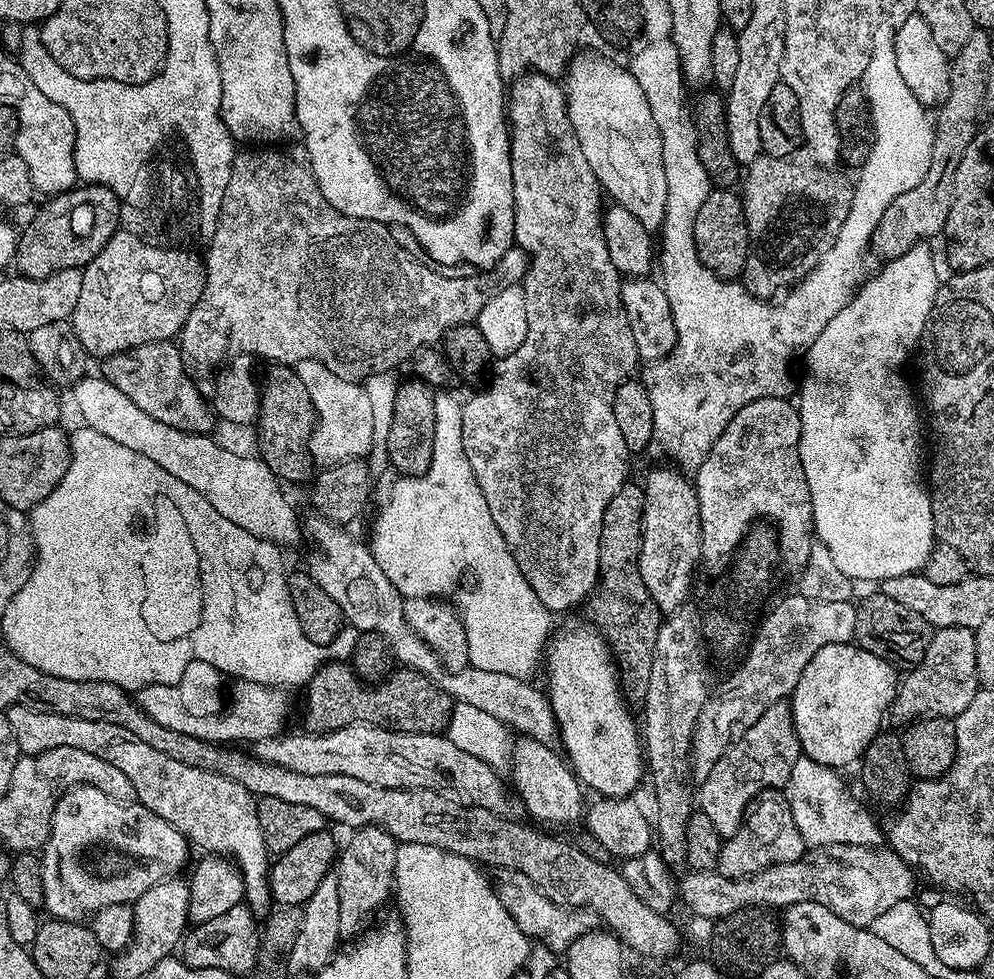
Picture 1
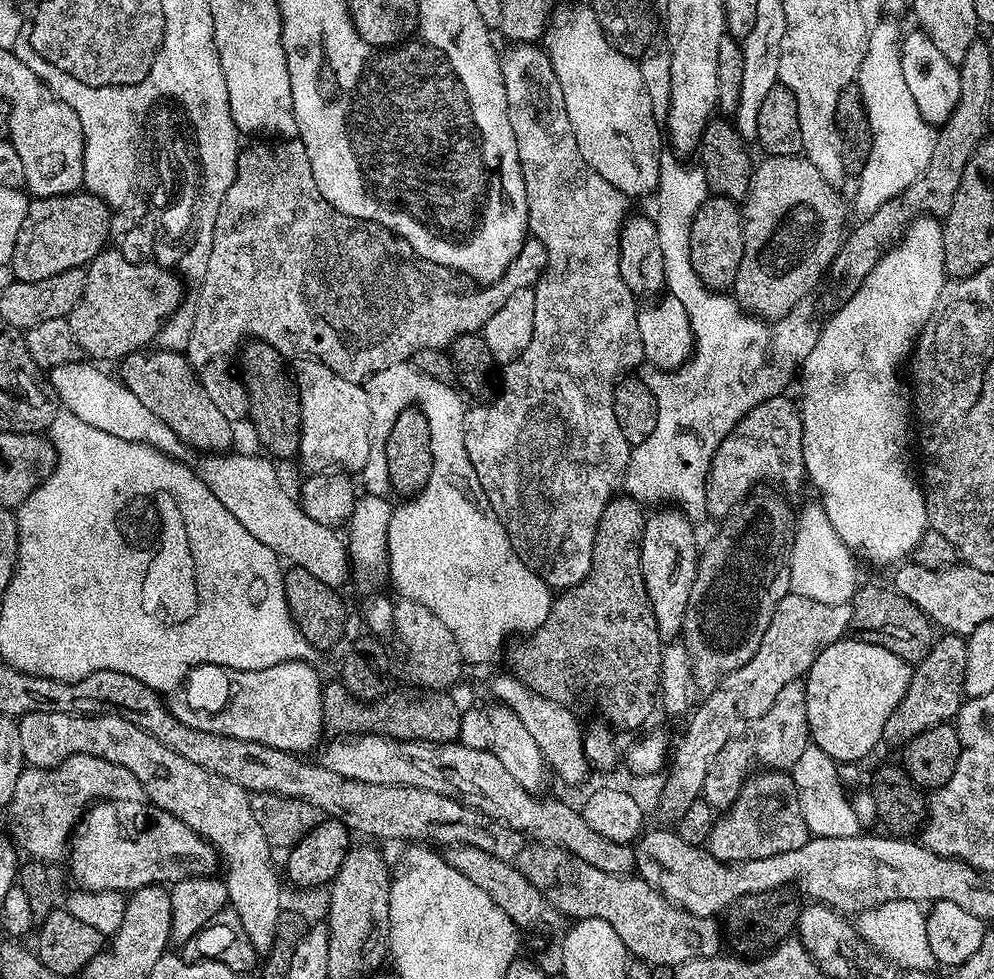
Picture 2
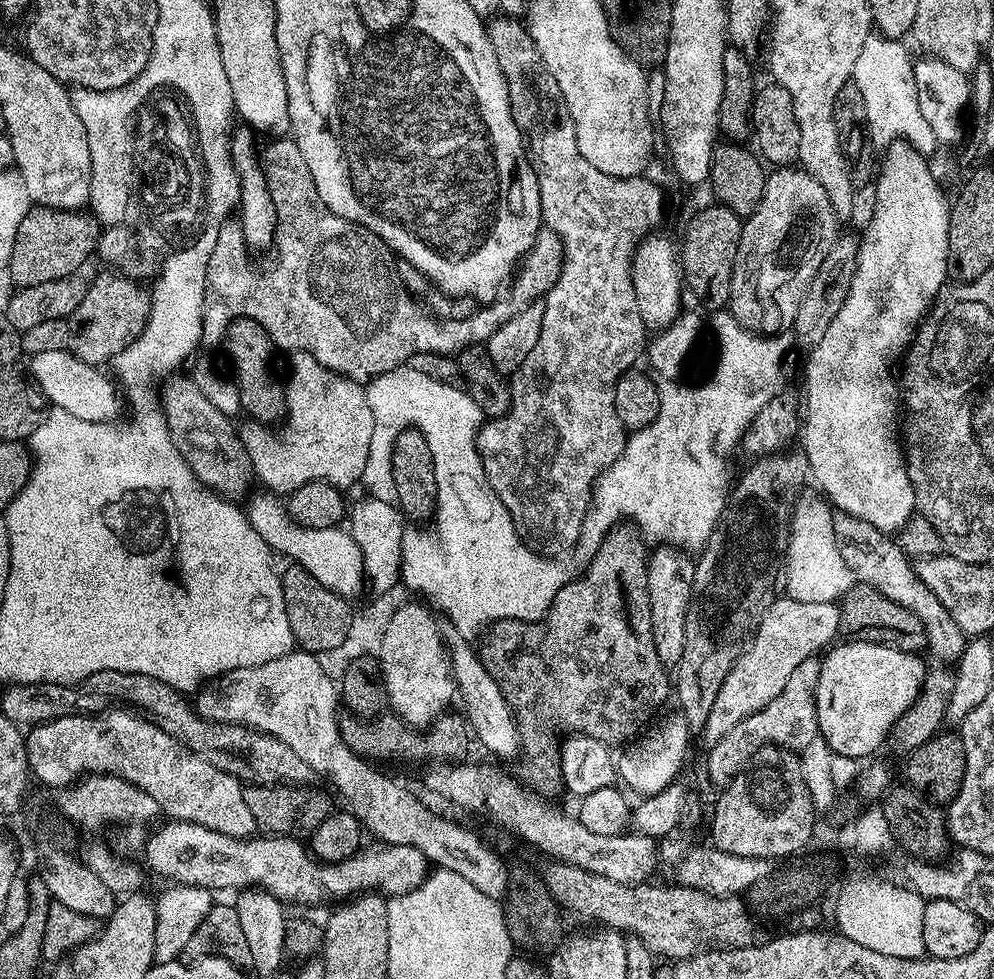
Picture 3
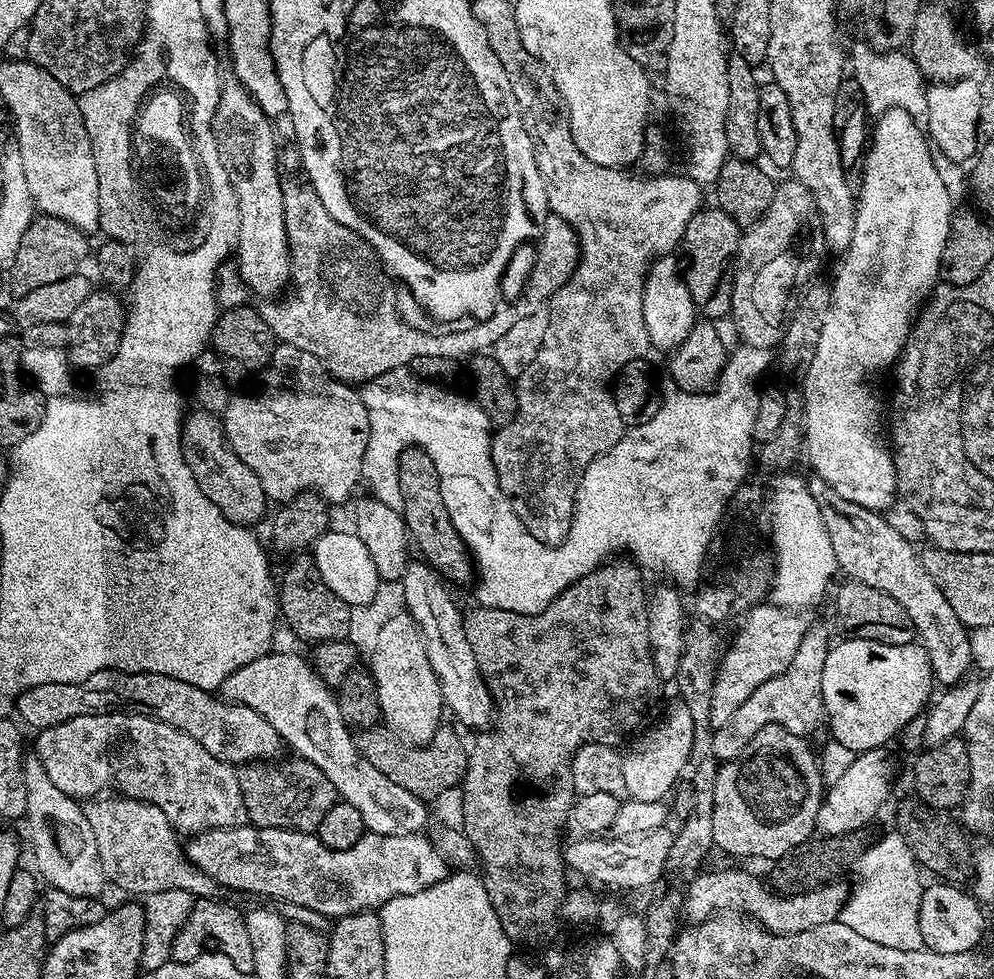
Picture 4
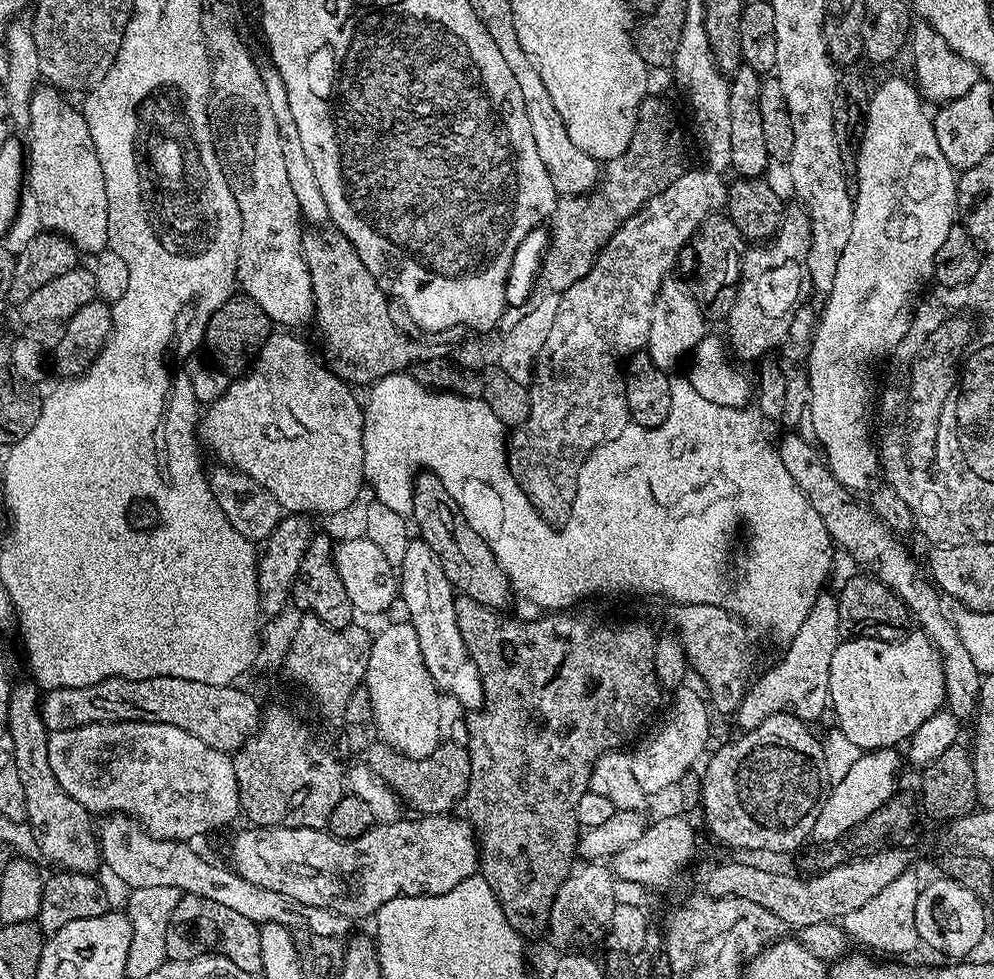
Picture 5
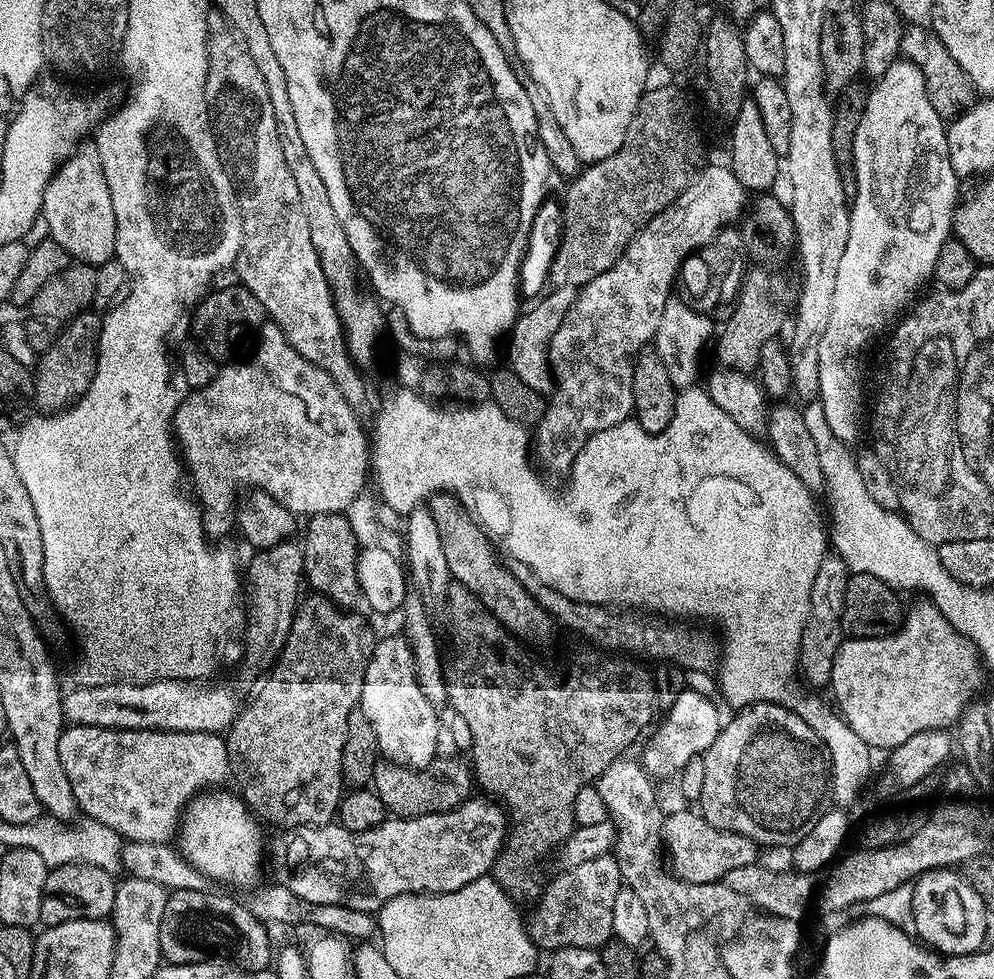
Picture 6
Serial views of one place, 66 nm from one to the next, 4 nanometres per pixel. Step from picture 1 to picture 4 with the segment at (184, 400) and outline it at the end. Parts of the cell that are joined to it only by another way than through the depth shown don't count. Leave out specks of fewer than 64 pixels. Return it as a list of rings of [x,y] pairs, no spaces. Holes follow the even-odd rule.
[[[196,410],[183,417],[180,425],[180,445],[184,451],[184,464],[190,466],[192,480],[198,482],[201,496],[207,498],[230,522],[237,526],[256,526],[264,516],[266,497],[262,482],[258,482],[258,474],[242,462],[238,454],[224,439],[224,425],[221,417],[214,412]]]

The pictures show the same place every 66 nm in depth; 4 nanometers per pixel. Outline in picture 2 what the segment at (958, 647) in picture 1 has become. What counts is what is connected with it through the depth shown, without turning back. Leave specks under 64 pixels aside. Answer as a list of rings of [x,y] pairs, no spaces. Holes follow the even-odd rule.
[[[944,634],[933,643],[926,658],[912,669],[910,686],[906,694],[902,694],[902,702],[894,706],[890,718],[886,718],[886,726],[882,726],[881,741],[896,750],[922,734],[922,730],[930,730],[939,724],[947,724],[960,711],[964,703],[964,679],[966,678],[966,646],[967,639],[955,634]]]

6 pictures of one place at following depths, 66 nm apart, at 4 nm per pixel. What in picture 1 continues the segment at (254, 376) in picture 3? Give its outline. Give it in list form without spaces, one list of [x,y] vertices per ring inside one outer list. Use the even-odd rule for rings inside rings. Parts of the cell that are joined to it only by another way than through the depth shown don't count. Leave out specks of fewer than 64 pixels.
[[[275,362],[267,366],[268,373],[265,376],[263,373],[262,376],[260,415],[255,429],[256,440],[260,443],[258,455],[281,481],[307,481],[314,472],[312,450],[308,445],[312,431],[316,428],[314,402],[310,402],[310,394],[306,391],[302,378],[298,378],[295,367]]]

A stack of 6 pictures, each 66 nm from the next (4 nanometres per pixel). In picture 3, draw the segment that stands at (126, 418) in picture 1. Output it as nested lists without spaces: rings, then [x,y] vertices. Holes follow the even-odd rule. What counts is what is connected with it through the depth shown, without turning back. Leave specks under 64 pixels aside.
[[[49,350],[30,360],[30,375],[52,408],[66,410],[66,414],[74,414],[74,418],[82,418],[86,422],[106,424],[119,417],[116,415],[120,412],[122,396],[113,377],[103,376],[100,372],[103,371],[97,365],[82,362],[82,358],[70,350]],[[259,490],[252,496],[248,504],[246,519],[249,528],[256,532],[258,538],[262,538],[265,549],[273,553],[281,552],[289,556],[291,563],[298,568],[304,568],[326,590],[345,598],[353,598],[360,592],[360,587],[365,587],[366,579],[363,568],[363,556],[359,546],[355,544],[354,538],[348,530],[337,526],[334,528],[307,528],[288,513],[285,501],[277,493],[267,490]]]

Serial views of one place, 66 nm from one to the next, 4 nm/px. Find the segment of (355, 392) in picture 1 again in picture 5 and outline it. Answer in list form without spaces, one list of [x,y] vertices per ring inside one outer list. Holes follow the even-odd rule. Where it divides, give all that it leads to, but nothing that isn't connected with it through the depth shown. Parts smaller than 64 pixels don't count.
[[[276,330],[266,338],[264,344],[259,345],[260,357],[255,357],[254,363],[245,371],[244,375],[233,379],[228,389],[213,404],[203,409],[198,420],[198,440],[204,443],[221,465],[254,478],[280,503],[281,509],[288,514],[313,514],[312,512],[344,512],[360,496],[360,487],[365,487],[364,455],[362,454],[362,434],[364,433],[364,410],[361,401],[356,401],[356,396],[351,387],[340,377],[332,373],[332,369],[325,366],[319,359],[312,357],[312,352],[299,340],[299,335],[288,330]]]

